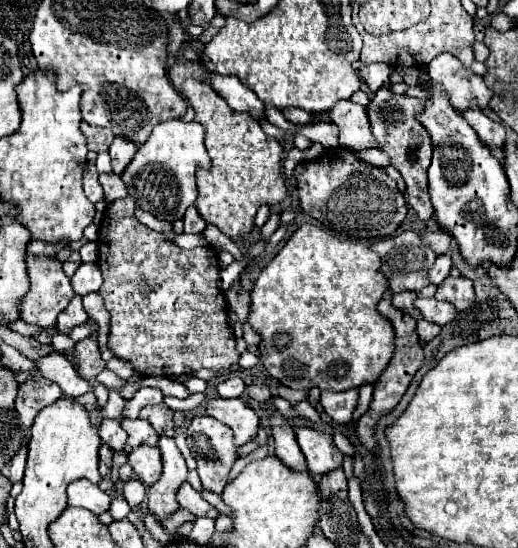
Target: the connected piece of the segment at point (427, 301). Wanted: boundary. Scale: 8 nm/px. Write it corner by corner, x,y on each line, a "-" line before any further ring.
418,296
414,300
414,306
422,312
422,318
428,320
428,322
434,322
434,324
448,324
450,320
454,320
456,316
456,310
454,306
450,306
448,302
438,302
436,298
424,298
424,296

